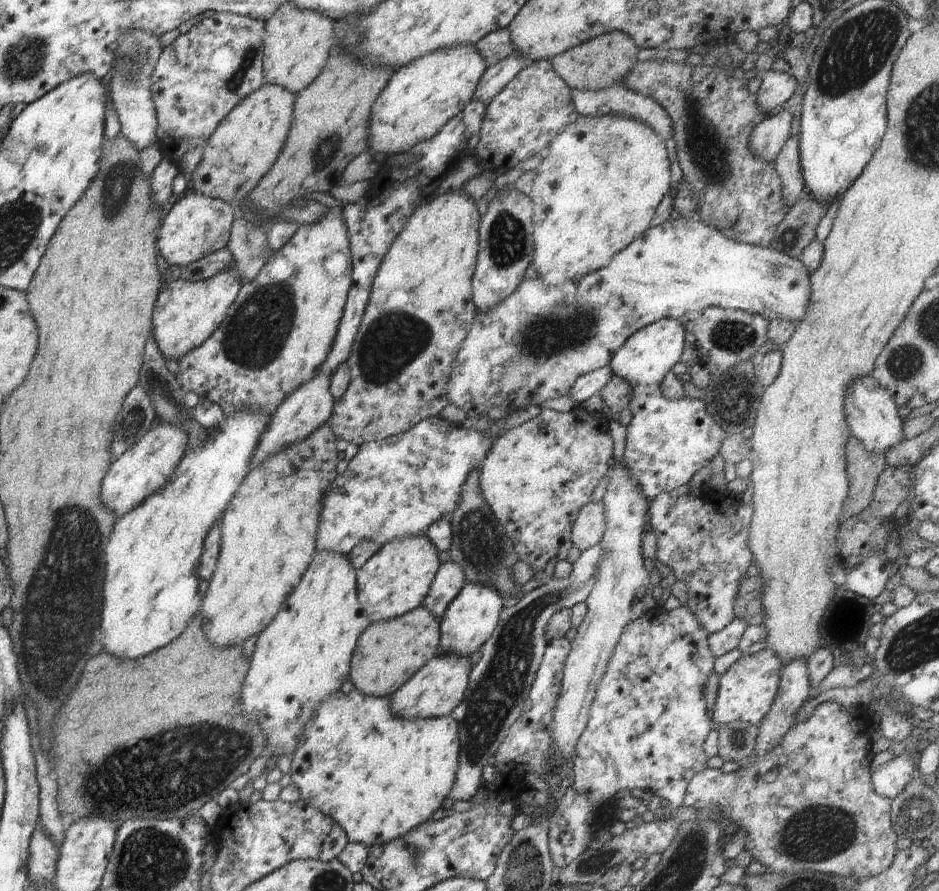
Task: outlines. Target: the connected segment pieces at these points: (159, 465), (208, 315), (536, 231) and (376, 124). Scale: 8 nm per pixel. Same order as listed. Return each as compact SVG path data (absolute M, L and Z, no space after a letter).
M160 424L151 428L124 454L110 465L102 479L101 499L104 506L115 514L116 519L135 509L145 498L153 495L173 475L177 464L187 450L187 434L175 425Z
M234 265L203 281L193 283L178 279L163 284L155 302L151 333L165 360L172 358L178 362L181 357L192 352L192 349L204 344L224 322L241 286L241 278Z
M598 115L595 117L580 116L571 125L565 126L561 133L549 144L547 150L542 154L544 160L538 168L536 168L536 177L534 178L533 189L529 194L530 200L533 202L533 257L532 264L538 272L538 276L544 276L543 284L564 284L564 280L578 280L580 276L592 274L608 266L612 262L615 254L622 252L633 240L636 240L651 227L652 216L656 212L657 206L671 190L672 179L669 164L669 156L664 144L657 134L642 121L633 119L632 117L621 117L618 115Z
M460 45L428 53L426 56L417 58L410 64L396 70L383 91L378 95L377 101L372 105L372 116L369 118L368 127L369 137L367 138L369 147L366 151L373 158L377 152L384 154L387 158L391 154L404 153L420 141L432 138L473 100L474 91L486 69L486 64L475 45Z

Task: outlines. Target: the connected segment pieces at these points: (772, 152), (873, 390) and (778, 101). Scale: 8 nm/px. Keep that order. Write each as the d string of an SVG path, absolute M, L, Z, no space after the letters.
M782 111L778 115L767 115L759 122L749 136L748 148L754 157L774 162L786 141L792 136L793 114Z
M872 376L856 378L844 394L844 413L851 434L870 454L885 454L892 446L904 441L904 420L900 418L898 406L892 396L876 384Z
M766 71L761 75L762 82L755 95L759 111L768 114L776 106L784 104L796 92L798 84L789 71Z

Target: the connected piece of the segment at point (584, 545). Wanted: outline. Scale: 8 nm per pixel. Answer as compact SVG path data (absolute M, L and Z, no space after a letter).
M591 501L576 516L576 522L574 522L571 531L571 542L574 547L584 552L584 550L600 543L604 528L606 528L604 504L602 501Z

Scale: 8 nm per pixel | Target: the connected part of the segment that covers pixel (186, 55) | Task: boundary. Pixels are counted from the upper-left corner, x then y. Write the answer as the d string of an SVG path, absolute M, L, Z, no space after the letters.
M216 13L194 24L188 32L179 35L163 48L153 75L151 97L157 116L156 140L164 158L180 168L187 180L200 162L210 135L218 123L249 94L256 92L266 82L263 71L263 32L265 22L232 13Z

